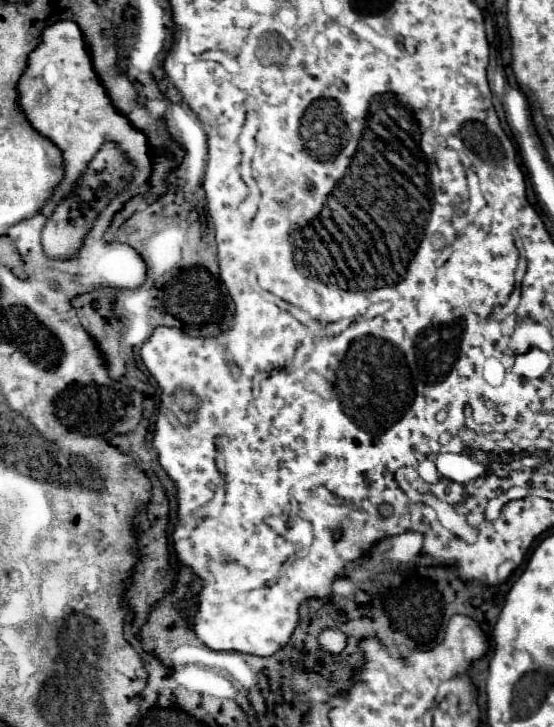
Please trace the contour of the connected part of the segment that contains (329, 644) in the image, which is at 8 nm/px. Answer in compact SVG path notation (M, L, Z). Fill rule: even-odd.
M324 629L322 631L322 635L320 635L320 647L324 651L340 653L340 649L344 649L344 645L346 645L346 637L340 631L334 631L334 629Z

